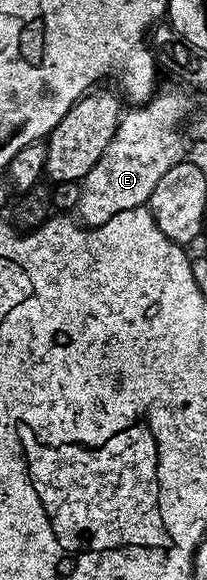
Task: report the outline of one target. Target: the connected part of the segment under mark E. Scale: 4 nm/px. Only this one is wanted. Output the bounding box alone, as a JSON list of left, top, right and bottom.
[76,89,190,227]

